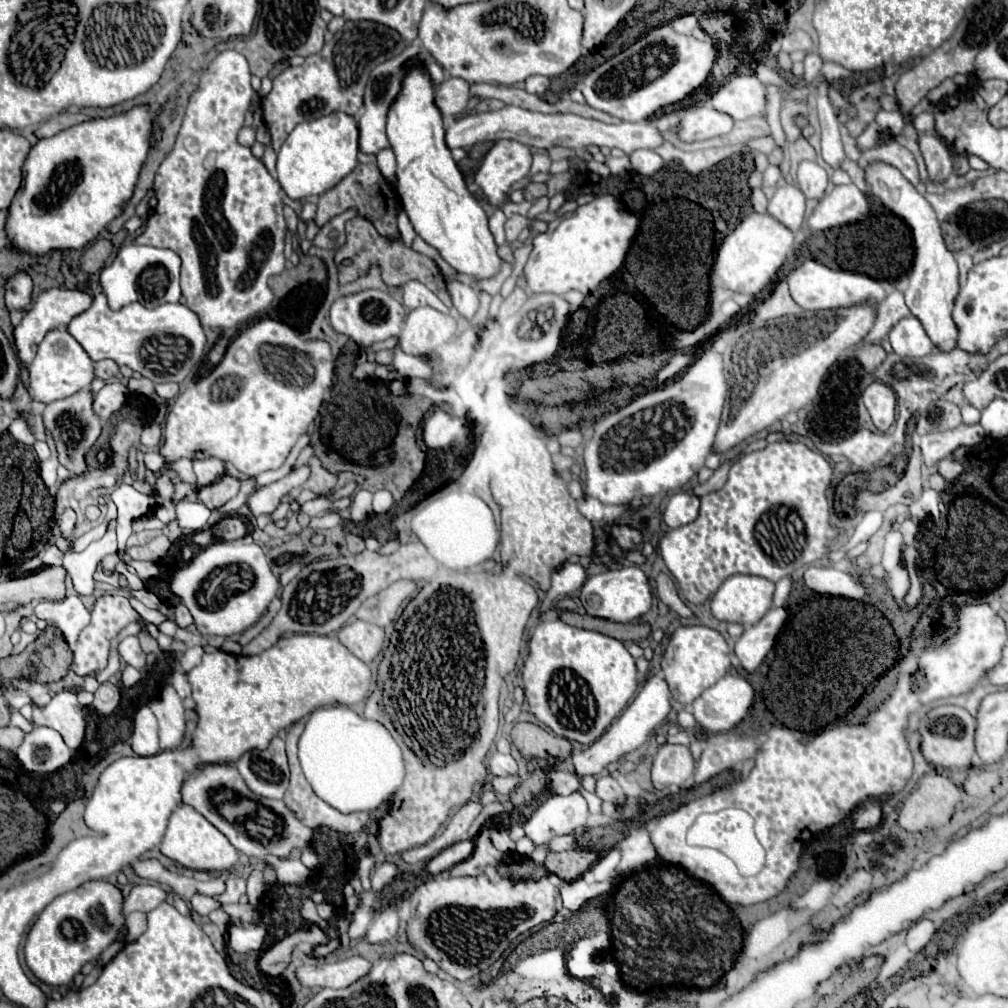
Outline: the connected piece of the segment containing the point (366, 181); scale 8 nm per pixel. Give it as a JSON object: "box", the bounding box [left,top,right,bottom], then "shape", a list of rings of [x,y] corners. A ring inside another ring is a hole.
{"box":[314,152,400,238],"shape":[[[359,152],[358,166],[344,180],[340,180],[332,190],[328,190],[328,192],[324,192],[320,196],[320,200],[318,200],[318,212],[316,212],[314,220],[316,220],[318,226],[324,226],[328,220],[332,220],[334,216],[342,214],[348,208],[358,208],[360,216],[368,218],[382,236],[398,238],[398,228],[396,228],[396,214],[400,210],[398,194],[386,182],[386,178],[380,174],[380,170],[376,166],[376,156]]]}

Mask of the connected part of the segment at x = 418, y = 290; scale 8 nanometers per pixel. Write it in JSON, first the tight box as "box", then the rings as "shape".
{"box":[404,280,448,312],"shape":[[[410,280],[404,284],[404,304],[408,308],[416,308],[416,306],[432,306],[440,312],[448,312],[448,308],[440,302],[440,298],[428,290],[422,282],[418,280]]]}

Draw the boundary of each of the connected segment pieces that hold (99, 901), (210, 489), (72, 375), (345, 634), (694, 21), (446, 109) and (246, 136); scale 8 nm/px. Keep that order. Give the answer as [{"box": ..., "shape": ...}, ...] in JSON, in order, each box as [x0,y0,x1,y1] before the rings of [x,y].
[{"box":[24,880,124,986],"shape":[[[92,880],[84,882],[76,890],[70,890],[58,898],[54,898],[38,916],[34,926],[30,928],[24,944],[24,960],[30,972],[44,984],[50,986],[68,986],[72,984],[74,976],[82,970],[82,966],[90,960],[96,960],[112,942],[116,942],[118,930],[124,924],[122,918],[122,894],[114,884],[108,884],[104,880]]]},{"box":[198,476,240,510],"shape":[[[224,476],[224,478],[218,480],[216,484],[198,490],[198,496],[200,496],[200,500],[202,500],[208,508],[216,510],[216,508],[224,506],[228,500],[232,500],[238,490],[240,490],[240,482],[234,480],[234,478]]]},{"box":[30,330,94,404],"shape":[[[50,330],[38,346],[36,358],[30,368],[30,392],[36,400],[48,404],[66,396],[76,394],[82,388],[88,388],[94,378],[94,362],[86,354],[86,350],[76,342],[76,338],[66,330]]]},{"box":[336,620,384,664],"shape":[[[364,620],[346,624],[336,636],[354,656],[364,660],[366,664],[370,664],[380,654],[384,644],[384,630]]]},{"box":[672,14,698,34],"shape":[[[694,14],[684,16],[684,18],[676,18],[676,22],[672,22],[672,28],[678,34],[692,34],[692,30],[698,26],[698,18]]]},{"box":[434,78,470,116],"shape":[[[448,78],[434,92],[434,104],[442,116],[458,116],[470,100],[470,84],[462,78]]]},{"box":[238,126,256,146],"shape":[[[246,126],[238,134],[238,142],[244,146],[252,146],[256,142],[256,126]]]}]

